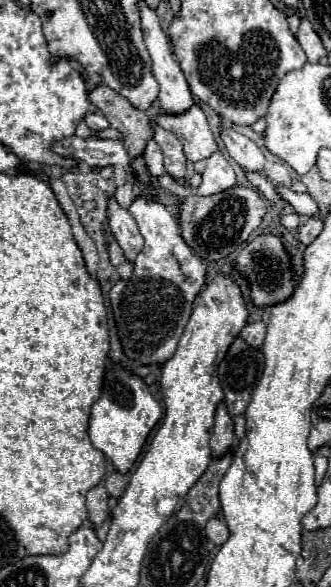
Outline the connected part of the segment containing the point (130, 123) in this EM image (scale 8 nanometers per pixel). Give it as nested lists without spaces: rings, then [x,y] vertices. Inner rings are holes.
[[[95,86],[89,92],[89,102],[101,110],[101,114],[109,120],[109,124],[125,134],[123,144],[131,154],[131,170],[137,174],[141,184],[149,182],[149,174],[145,170],[145,162],[137,156],[145,150],[147,140],[151,138],[151,118],[147,112],[137,110],[131,102],[119,96],[113,88]]]

